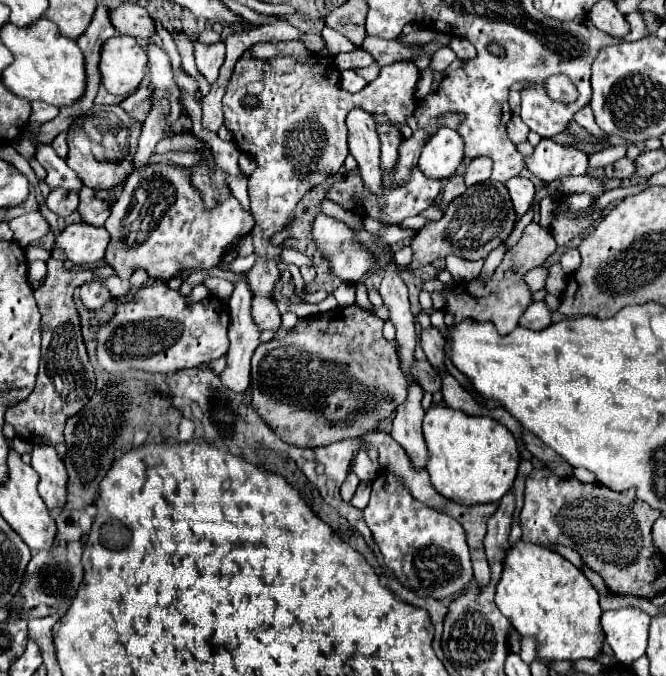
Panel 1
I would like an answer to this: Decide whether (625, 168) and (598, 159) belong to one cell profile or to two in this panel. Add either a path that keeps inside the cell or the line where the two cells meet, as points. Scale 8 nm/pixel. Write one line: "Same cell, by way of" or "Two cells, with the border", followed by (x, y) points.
Two cells, with the border (602, 170), (603, 167), (609, 166), (610, 164), (613, 164), (614, 162), (617, 162), (618, 160), (621, 160), (622, 158), (626, 157)

